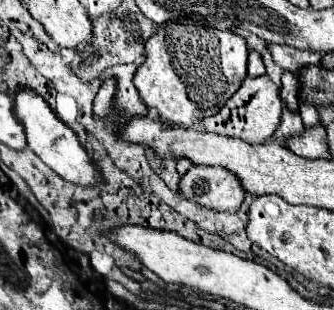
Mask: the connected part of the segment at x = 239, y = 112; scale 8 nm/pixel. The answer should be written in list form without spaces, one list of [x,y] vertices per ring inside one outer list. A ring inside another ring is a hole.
[[[268,76],[246,78],[242,82],[240,90],[224,104],[224,108],[216,116],[204,118],[200,122],[200,126],[206,132],[234,136],[234,138],[240,138],[240,140],[244,140],[248,144],[262,144],[262,142],[270,140],[272,134],[276,132],[276,126],[280,126],[282,110],[284,110],[284,106],[282,106],[280,90],[276,88],[276,84]]]

